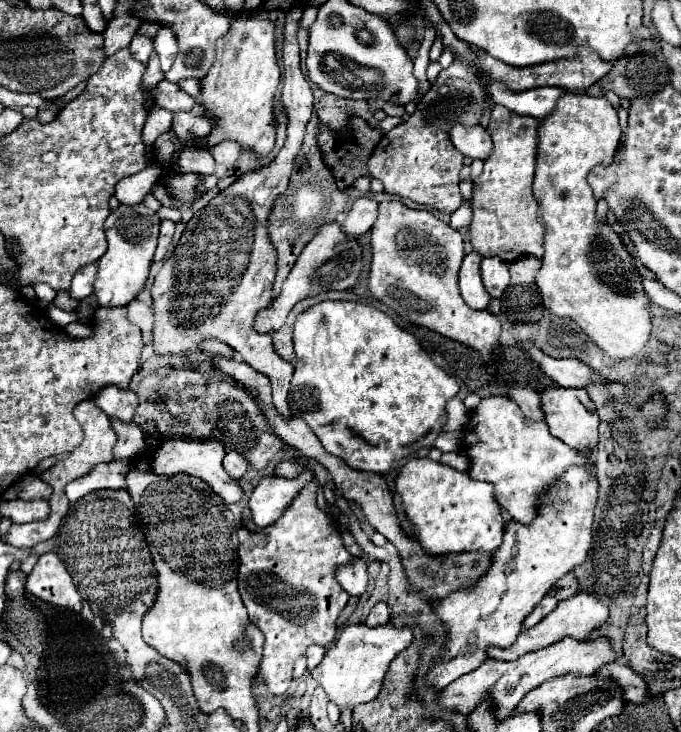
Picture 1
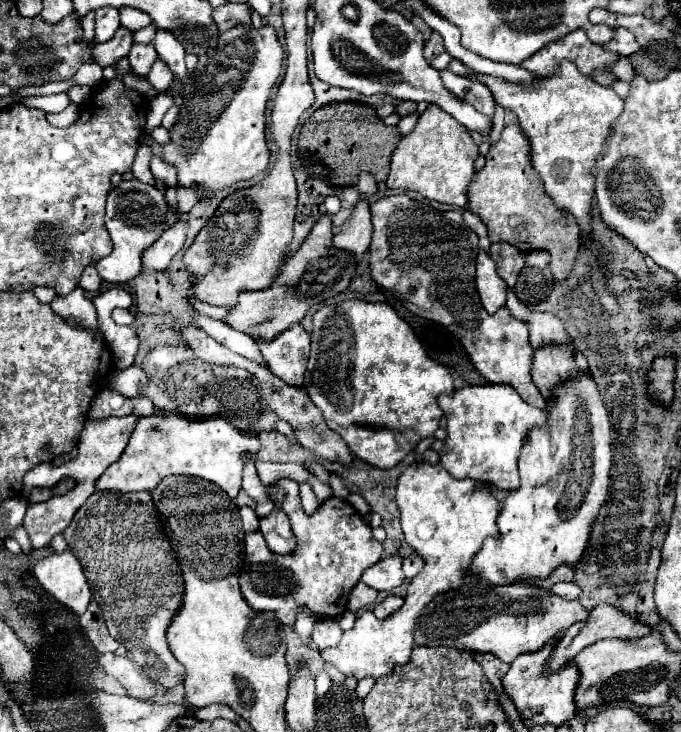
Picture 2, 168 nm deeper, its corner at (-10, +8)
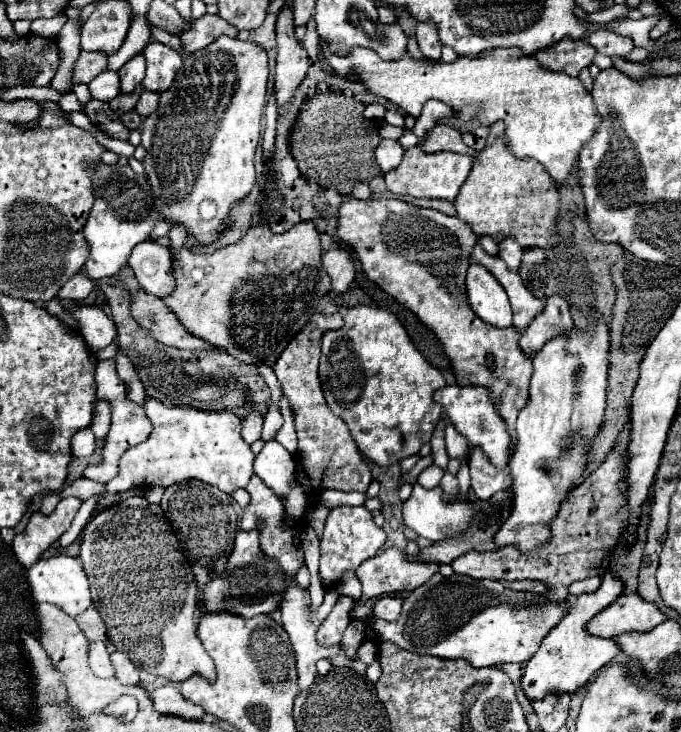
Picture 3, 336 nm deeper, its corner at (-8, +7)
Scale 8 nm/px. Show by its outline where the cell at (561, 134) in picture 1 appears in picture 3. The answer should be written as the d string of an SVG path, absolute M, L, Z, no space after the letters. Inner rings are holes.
M320 41L324 59L328 65L346 79L354 79L362 83L372 95L384 97L390 103L394 103L404 115L410 115L414 119L420 117L422 107L430 99L438 99L452 107L456 113L450 119L440 119L440 125L452 125L460 133L472 133L476 127L484 125L490 127L496 121L502 121L506 125L504 129L504 139L510 151L516 157L532 157L544 165L544 169L552 175L554 181L564 181L568 173L572 171L572 165L578 159L578 153L582 145L594 135L594 129L600 121L600 117L594 111L594 103L590 93L584 89L582 81L578 77L570 77L566 73L550 73L548 69L542 69L534 57L522 55L520 49L488 49L476 57L464 57L460 55L452 63L444 61L430 61L430 59L416 59L410 53L404 53L398 59L380 59L372 49L366 47L354 47L346 57L340 57L328 49L326 41Z

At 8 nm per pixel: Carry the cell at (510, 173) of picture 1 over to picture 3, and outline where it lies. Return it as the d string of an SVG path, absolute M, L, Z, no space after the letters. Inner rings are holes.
M496 135L472 163L470 175L454 199L456 215L478 237L490 235L496 243L514 237L524 247L544 247L548 237L556 231L558 217L558 189L550 175L534 159L518 159L510 153L502 135Z

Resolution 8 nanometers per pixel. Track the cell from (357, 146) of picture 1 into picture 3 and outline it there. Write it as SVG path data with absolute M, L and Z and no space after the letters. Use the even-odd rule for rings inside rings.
M316 91L306 99L290 133L290 153L306 179L318 183L322 189L336 189L340 195L350 195L356 183L370 183L380 175L374 159L374 149L380 143L378 123L362 117L362 111L364 103L334 91Z

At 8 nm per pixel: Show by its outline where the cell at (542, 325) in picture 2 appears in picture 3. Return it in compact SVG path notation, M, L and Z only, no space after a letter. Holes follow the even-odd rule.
M480 243L474 245L474 249L470 251L470 263L480 263L484 265L498 281L500 285L506 289L510 303L512 303L512 311L514 311L514 327L518 331L526 329L526 325L534 319L534 313L538 313L538 309L542 309L542 301L536 299L522 283L520 275L516 271L510 271L506 267L506 263L500 257L492 257L488 255Z

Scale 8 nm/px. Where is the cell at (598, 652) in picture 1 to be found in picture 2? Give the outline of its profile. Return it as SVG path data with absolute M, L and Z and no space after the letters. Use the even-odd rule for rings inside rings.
M600 604L592 610L592 614L588 616L588 620L580 622L580 624L572 624L572 628L568 628L566 636L554 646L548 662L546 662L546 670L548 672L556 672L558 668L562 668L572 656L576 656L578 652L582 652L584 648L592 646L594 642L600 642L600 640L606 640L606 638L616 638L616 640L640 640L644 638L646 634L650 634L650 628L640 624L636 618L608 606L608 604Z

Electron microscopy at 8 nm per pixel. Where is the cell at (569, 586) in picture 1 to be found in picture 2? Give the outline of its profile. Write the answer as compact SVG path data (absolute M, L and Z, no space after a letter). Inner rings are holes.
M560 566L560 568L556 568L556 572L552 576L548 576L548 580L544 580L542 588L550 590L556 582L574 582L574 580L576 580L576 568Z

